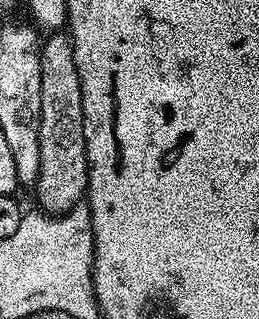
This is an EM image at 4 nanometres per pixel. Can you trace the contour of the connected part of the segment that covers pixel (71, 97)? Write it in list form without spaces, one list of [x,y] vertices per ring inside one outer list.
[[[50,33],[40,43],[40,173],[37,206],[55,217],[83,202],[88,181],[82,90],[69,34]]]

